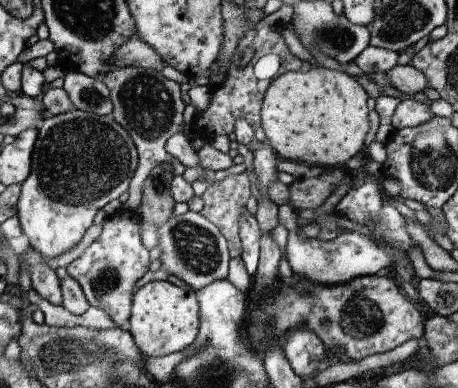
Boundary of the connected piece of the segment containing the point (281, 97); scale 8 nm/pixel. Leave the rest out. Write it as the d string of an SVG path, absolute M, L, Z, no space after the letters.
M319 66L308 72L289 71L270 84L262 102L261 127L268 144L282 158L338 173L366 147L368 99L358 80L346 72Z

